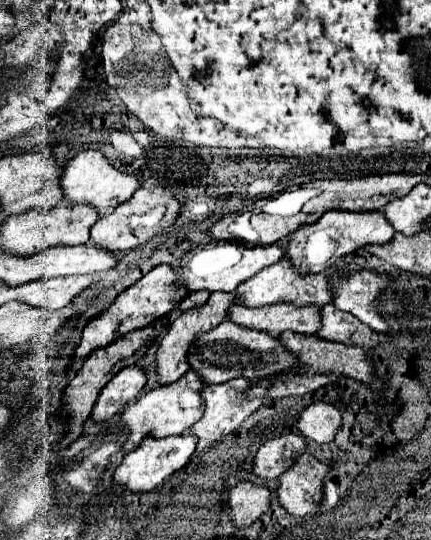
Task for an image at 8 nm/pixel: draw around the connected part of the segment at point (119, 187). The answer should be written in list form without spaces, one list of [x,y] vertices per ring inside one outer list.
[[[80,151],[66,167],[64,175],[60,179],[60,185],[64,189],[64,195],[72,203],[90,203],[102,211],[102,215],[112,213],[118,205],[126,203],[136,189],[140,189],[140,181],[136,175],[128,175],[118,171],[108,163],[108,159],[100,151]]]

